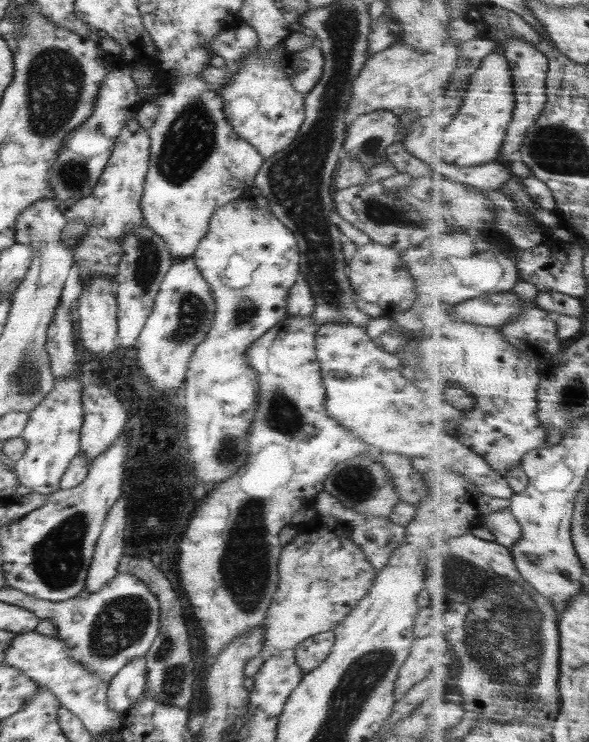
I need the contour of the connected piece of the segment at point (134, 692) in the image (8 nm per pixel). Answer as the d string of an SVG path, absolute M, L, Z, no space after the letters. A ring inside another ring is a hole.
M145 656L135 658L124 668L121 668L120 672L110 680L110 688L108 688L110 711L125 715L132 708L132 704L140 700L144 693L147 674Z

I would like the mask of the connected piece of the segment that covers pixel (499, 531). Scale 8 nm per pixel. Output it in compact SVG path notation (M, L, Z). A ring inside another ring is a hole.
M511 506L482 517L477 524L492 529L498 538L498 542L510 548L519 543L523 535L521 522L514 514Z

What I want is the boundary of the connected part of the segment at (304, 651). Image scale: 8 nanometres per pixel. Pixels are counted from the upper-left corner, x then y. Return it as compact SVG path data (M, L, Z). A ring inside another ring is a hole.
M334 631L321 632L304 639L294 648L295 663L300 667L302 673L312 672L318 668L319 664L330 654L330 649L334 646Z

